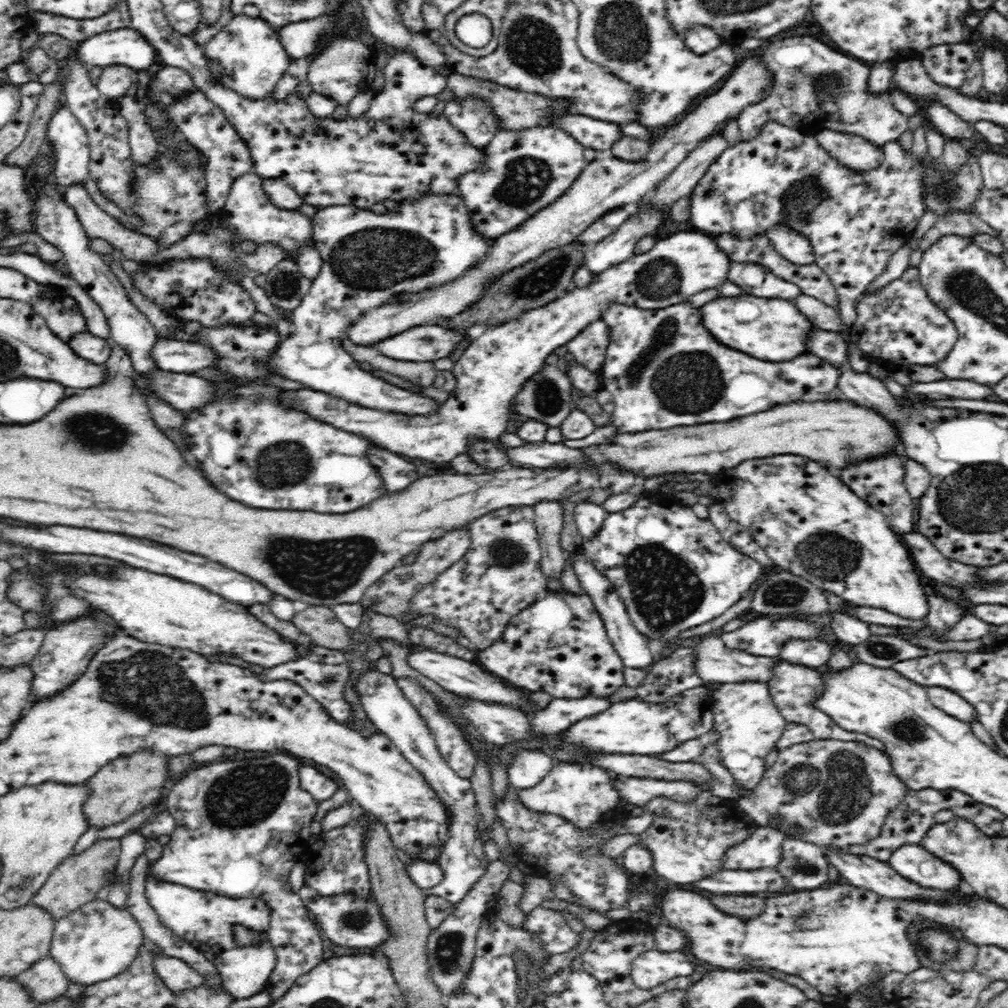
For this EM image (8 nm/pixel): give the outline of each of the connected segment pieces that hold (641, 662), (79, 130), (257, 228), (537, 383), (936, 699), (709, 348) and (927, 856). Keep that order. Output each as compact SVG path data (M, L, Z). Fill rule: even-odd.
M577 548L571 555L574 556L574 571L578 577L580 586L583 588L584 593L590 595L590 599L594 601L594 607L596 607L596 611L598 611L600 617L602 617L606 634L610 637L610 641L612 641L612 644L615 646L614 649L616 649L620 657L622 657L625 666L628 666L628 668L648 669L652 666L654 656L652 656L652 652L650 652L650 648L648 648L644 635L638 632L638 629L632 624L624 601L614 590L613 584L596 570L596 567L592 565L590 560L584 557L582 550Z
M64 99L58 105L54 115L48 122L46 137L52 143L52 159L55 161L53 174L55 182L63 188L68 185L82 183L84 185L89 177L88 166L91 162L89 157L89 136L86 129L80 124L80 121L70 111L70 107L66 105Z
M255 172L243 174L232 182L223 211L229 214L226 225L235 231L239 241L254 241L258 248L264 243L278 243L284 250L286 259L296 260L297 252L306 243L313 241L312 218L299 210L286 210L274 206L265 195L263 178Z
M555 353L550 354L544 362L544 368L534 374L532 378L527 379L513 400L514 412L547 424L550 428L560 427L575 408L570 379L566 372L557 365L558 359L558 355Z
M932 686L927 689L927 693L931 704L946 714L955 716L967 723L971 723L978 717L972 705L953 690Z
M687 302L678 303L676 306L660 307L658 310L644 310L636 306L628 306L624 304L612 304L608 306L606 312L602 312L600 319L608 325L608 348L606 350L606 358L604 358L604 366L602 368L603 384L602 388L608 390L614 396L615 408L611 414L611 423L616 425L618 433L644 433L650 430L667 430L675 429L682 426L694 426L704 423L730 422L734 418L740 416L748 416L748 414L756 414L762 410L770 410L776 404L786 404L792 400L804 400L806 396L810 396L810 402L816 400L826 400L826 396L836 388L838 384L838 376L840 371L836 370L832 364L808 354L808 356L798 356L794 360L786 360L786 362L760 362L748 354L740 354L740 352L732 352L728 350L728 346L720 346L708 332L704 332L704 328L698 322L698 314L692 312L692 308Z
M914 844L897 848L888 863L900 876L926 888L954 890L962 880L947 862Z

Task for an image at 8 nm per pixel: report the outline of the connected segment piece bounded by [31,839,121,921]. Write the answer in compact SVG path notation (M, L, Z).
M100 839L96 841L91 847L88 847L80 854L72 854L65 858L45 880L43 887L32 898L31 903L36 907L40 907L46 913L52 915L54 921L64 918L73 911L79 910L82 906L93 902L99 897L103 897L101 890L105 888L109 874L116 870L118 864L119 854L121 851L121 839Z

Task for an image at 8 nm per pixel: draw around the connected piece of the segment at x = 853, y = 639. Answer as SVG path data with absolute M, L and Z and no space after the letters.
M844 612L830 613L828 628L836 643L857 645L870 638L868 623Z

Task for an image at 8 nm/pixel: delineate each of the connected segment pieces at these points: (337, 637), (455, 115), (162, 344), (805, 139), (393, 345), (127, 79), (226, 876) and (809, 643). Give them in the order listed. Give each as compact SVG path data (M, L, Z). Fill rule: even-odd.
M310 606L304 612L298 612L292 622L317 645L339 651L354 646L354 639L348 635L349 628L330 607Z
M453 96L449 101L446 101L443 115L454 128L460 130L466 142L469 142L472 146L485 148L492 140L492 137L500 131L490 107L486 106L481 100L477 100L477 98L466 98L466 100L460 102L459 100L455 100L455 96Z
M184 337L158 339L151 348L151 357L158 369L173 373L192 373L211 366L215 368L215 352L203 344Z
M770 121L767 122L760 134L756 138L748 141L742 141L731 145L726 150L719 154L719 157L705 170L705 173L700 177L700 180L693 186L692 194L689 196L690 223L694 224L694 228L700 228L700 232L714 236L721 234L744 234L746 237L756 235L766 235L767 232L776 225L785 224L786 226L806 235L813 252L816 254L817 265L829 276L839 296L839 313L846 326L851 326L856 322L856 300L866 292L866 287L870 282L882 273L886 268L887 262L892 254L902 247L913 235L913 232L919 224L920 218L926 212L924 205L924 181L922 181L922 167L918 163L918 158L912 154L912 151L905 150L896 140L890 140L884 146L884 160L880 166L875 169L858 171L842 166L835 158L832 158L816 140L813 135L807 135L799 130L789 126Z
M424 324L377 342L375 347L380 354L396 360L434 362L448 357L467 336L442 324Z
M108 65L103 69L97 84L102 97L112 101L131 93L135 69L124 65Z
M282 754L276 756L268 756L268 758L246 758L241 760L225 760L221 759L212 763L202 764L200 767L185 772L184 777L178 781L174 788L171 788L168 796L165 798L166 811L168 811L176 821L176 828L170 835L170 840L163 846L162 855L158 860L151 863L147 870L149 878L157 878L164 882L173 882L179 885L187 886L194 890L205 890L224 895L227 898L262 898L271 909L270 927L267 931L267 937L271 941L271 946L276 950L277 962L268 984L265 986L266 992L270 992L271 1001L282 998L296 980L304 974L310 973L316 966L324 961L324 944L320 938L320 928L318 928L314 918L310 916L304 902L299 898L298 893L292 890L287 883L288 875L291 873L292 867L303 858L307 847L311 844L313 837L309 832L310 825L314 820L319 804L316 804L314 797L304 790L299 783L299 768L302 766L300 762L296 762L296 758L288 758Z
M790 638L780 646L778 658L813 669L825 669L832 656L832 644L827 640Z

